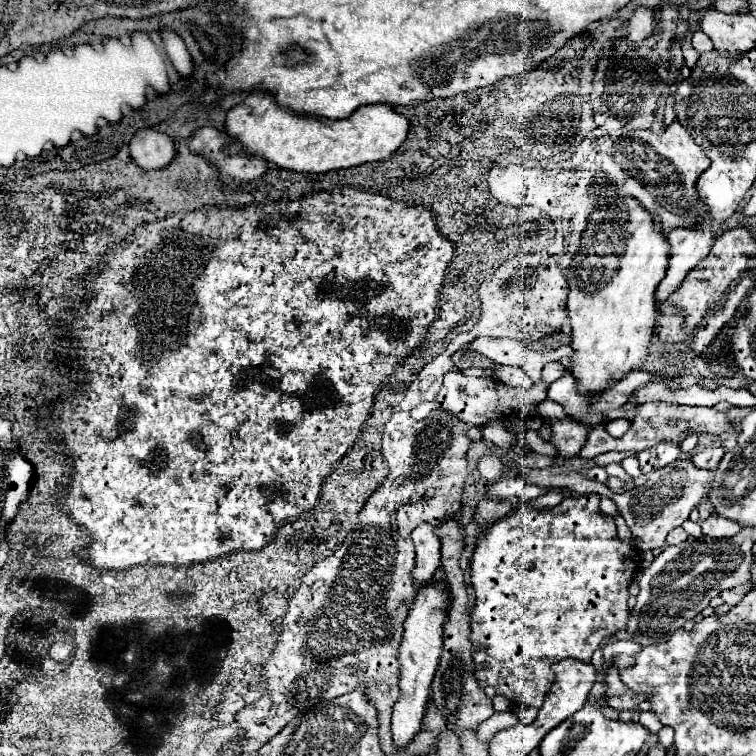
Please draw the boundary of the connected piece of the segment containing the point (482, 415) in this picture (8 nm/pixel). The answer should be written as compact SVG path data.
M558 361L547 363L542 370L542 380L540 384L534 384L529 390L524 390L520 387L509 387L492 380L492 378L470 378L470 376L464 376L460 372L448 372L444 374L444 382L442 382L442 388L436 396L434 402L424 402L420 406L416 406L412 410L412 418L426 418L434 408L442 408L442 410L448 410L452 414L456 414L458 418L462 418L464 422L472 422L472 424L486 424L494 418L500 418L500 416L509 415L511 413L518 413L525 409L529 409L536 406L540 402L547 398L548 386L558 380L560 376L564 376L566 368L564 368Z

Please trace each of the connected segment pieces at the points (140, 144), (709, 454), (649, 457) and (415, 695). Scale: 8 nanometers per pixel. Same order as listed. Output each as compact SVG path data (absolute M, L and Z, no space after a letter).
M152 128L138 130L128 146L134 162L144 170L166 168L176 154L174 140L168 134L156 132Z
M718 446L718 448L708 448L706 452L700 452L700 454L694 454L692 456L692 462L696 468L702 468L702 470L714 470L720 462L720 458L724 456L724 448Z
M660 442L660 444L656 444L654 448L644 450L644 452L638 454L640 470L642 470L642 474L648 474L648 472L652 472L652 470L658 470L658 468L664 468L664 466L672 464L678 456L680 456L678 444Z
M428 582L424 588L418 590L412 606L410 616L404 622L404 638L400 644L400 698L392 710L392 740L396 748L406 748L416 732L420 730L420 722L424 716L424 704L430 694L430 684L440 660L442 652L442 636L444 636L444 622L448 618L448 604L446 604L446 586L440 582Z

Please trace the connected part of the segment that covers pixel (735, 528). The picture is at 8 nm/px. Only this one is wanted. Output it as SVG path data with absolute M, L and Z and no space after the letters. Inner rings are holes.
M712 514L708 520L700 522L702 526L702 534L712 538L712 540L724 540L724 538L732 538L740 532L740 526L734 520L728 518L720 518L716 514Z

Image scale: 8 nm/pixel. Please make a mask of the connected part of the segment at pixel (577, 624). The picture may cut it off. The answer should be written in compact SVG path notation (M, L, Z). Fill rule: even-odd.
M598 494L568 496L562 504L542 512L520 504L510 516L492 524L486 536L480 538L470 562L470 582L476 596L470 614L474 678L492 686L496 694L506 696L510 702L517 700L540 708L554 682L552 664L564 658L590 662L594 650L608 636L626 630L630 616L628 584L638 570L634 554L636 550L630 544L618 540L614 518L600 512Z

